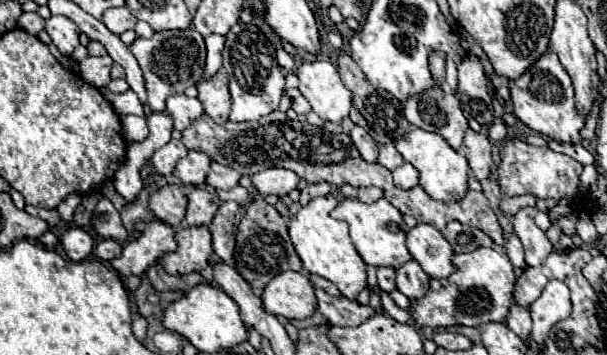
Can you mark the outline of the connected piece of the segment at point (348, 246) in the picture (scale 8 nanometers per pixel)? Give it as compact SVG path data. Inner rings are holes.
M331 194L313 198L307 206L303 206L295 216L289 220L289 236L291 242L303 262L303 266L317 276L331 280L343 296L355 300L363 288L367 288L367 264L357 254L355 246L351 244L347 224L329 216L329 212L339 204L339 200Z

